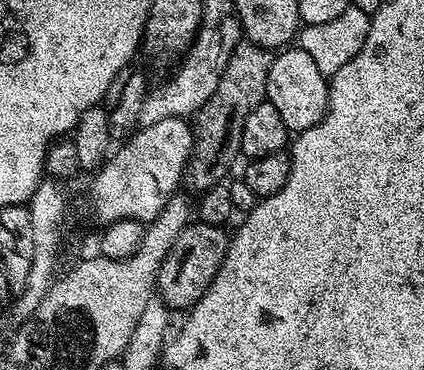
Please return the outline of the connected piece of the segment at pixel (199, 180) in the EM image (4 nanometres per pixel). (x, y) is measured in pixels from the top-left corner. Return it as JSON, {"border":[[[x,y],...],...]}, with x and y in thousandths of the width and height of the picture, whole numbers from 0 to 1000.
{"border":[[[585,108],[561,114],[554,141],[545,141],[545,162],[535,162],[535,184],[526,184],[526,205],[517,205],[517,238],[498,249],[498,270],[488,270],[488,281],[479,281],[460,311],[455,414],[446,419],[432,473],[439,516],[458,514],[458,527],[472,530],[533,489],[531,468],[550,424],[568,416],[573,335],[587,305],[627,273],[630,195],[639,195],[644,162],[646,149],[637,138]]]}

